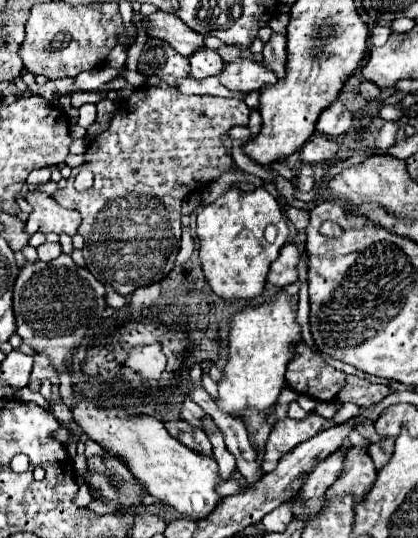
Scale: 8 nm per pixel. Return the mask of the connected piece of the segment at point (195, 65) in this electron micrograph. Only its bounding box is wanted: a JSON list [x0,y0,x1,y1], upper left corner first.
[187,45,225,79]

